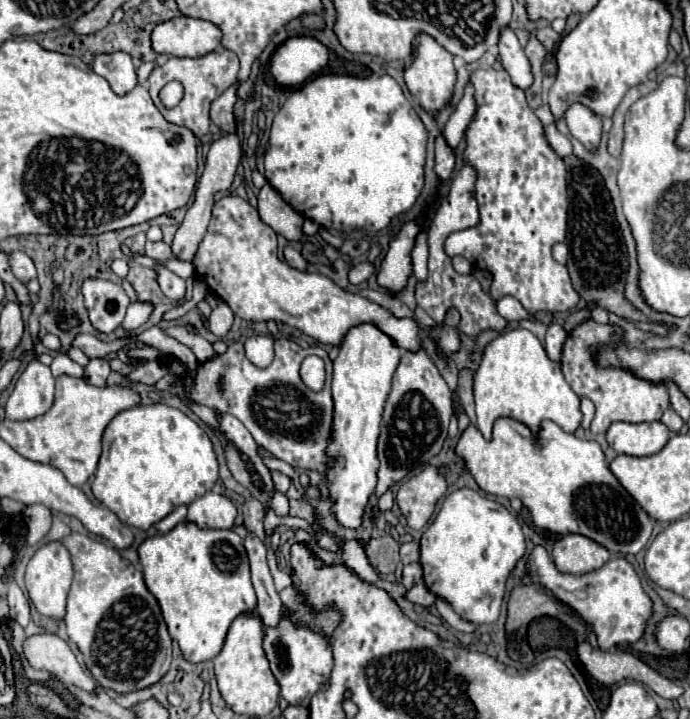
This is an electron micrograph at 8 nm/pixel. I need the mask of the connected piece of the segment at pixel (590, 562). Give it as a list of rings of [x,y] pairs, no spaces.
[[[565,535],[553,545],[551,557],[561,573],[585,575],[605,565],[611,553],[583,535]]]

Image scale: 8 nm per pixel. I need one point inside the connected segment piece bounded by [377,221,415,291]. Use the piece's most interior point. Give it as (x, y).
(395, 269)

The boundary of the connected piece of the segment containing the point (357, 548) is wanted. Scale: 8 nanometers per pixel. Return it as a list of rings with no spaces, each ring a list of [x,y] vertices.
[[[357,541],[345,543],[345,555],[343,557],[345,557],[349,568],[353,569],[364,581],[373,584],[379,579],[377,571],[372,568],[367,557],[365,557],[361,543],[357,543]]]

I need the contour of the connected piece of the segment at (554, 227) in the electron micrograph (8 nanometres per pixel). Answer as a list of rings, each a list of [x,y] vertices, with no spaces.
[[[477,69],[471,73],[471,85],[475,89],[475,103],[477,103],[477,109],[475,109],[475,115],[471,117],[467,129],[465,129],[465,151],[463,151],[463,161],[465,165],[471,165],[475,171],[477,171],[477,181],[475,181],[475,199],[479,203],[479,215],[481,215],[481,221],[477,227],[471,227],[471,229],[465,229],[465,231],[457,231],[457,233],[451,233],[445,241],[445,251],[449,257],[455,257],[455,255],[461,255],[465,257],[473,267],[477,269],[485,269],[485,271],[491,271],[493,273],[493,285],[491,285],[491,295],[495,299],[501,299],[505,295],[511,295],[515,297],[529,313],[535,313],[535,311],[571,311],[575,309],[575,305],[579,303],[579,295],[577,291],[571,287],[571,279],[569,279],[569,273],[567,273],[567,267],[557,263],[551,255],[551,247],[559,241],[565,241],[565,231],[567,231],[568,223],[568,211],[569,201],[567,201],[567,169],[565,169],[565,163],[563,159],[551,149],[551,145],[547,143],[545,139],[545,131],[543,131],[543,123],[537,119],[537,115],[533,113],[533,109],[527,105],[525,101],[525,93],[521,89],[515,89],[515,85],[511,85],[511,79],[507,77],[507,73],[503,69]]]

